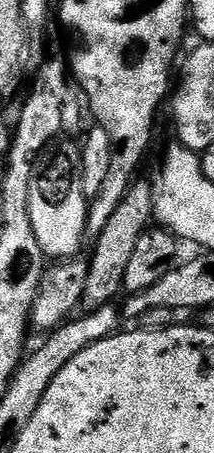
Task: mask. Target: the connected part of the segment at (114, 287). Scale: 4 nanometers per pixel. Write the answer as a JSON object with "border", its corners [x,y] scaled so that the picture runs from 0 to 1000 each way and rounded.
{"border":[[[631,400],[607,406],[579,444],[561,444],[561,461],[505,479],[505,497],[449,521],[458,536],[439,556],[411,563],[421,600],[411,629],[393,629],[393,658],[379,675],[402,687],[449,687],[537,667],[579,642],[579,607],[598,603],[598,583],[617,576],[617,558],[636,552],[636,532],[706,499],[720,483],[720,417],[696,402]]]}

